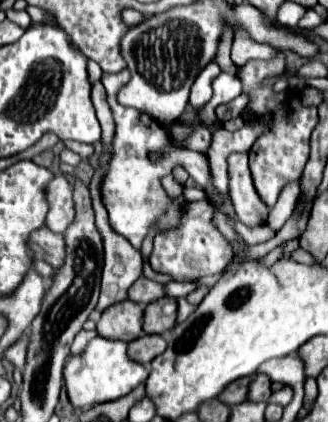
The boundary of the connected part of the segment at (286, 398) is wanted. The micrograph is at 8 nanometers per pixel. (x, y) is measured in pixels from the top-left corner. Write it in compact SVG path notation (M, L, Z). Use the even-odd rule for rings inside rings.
M283 386L281 390L271 394L271 402L273 404L281 404L281 406L287 406L291 402L291 398L293 398L293 390L289 386Z

